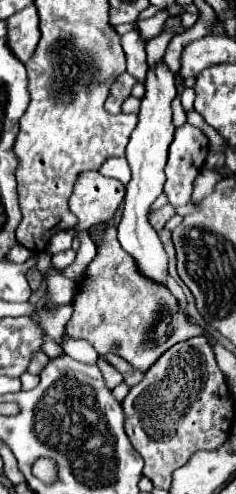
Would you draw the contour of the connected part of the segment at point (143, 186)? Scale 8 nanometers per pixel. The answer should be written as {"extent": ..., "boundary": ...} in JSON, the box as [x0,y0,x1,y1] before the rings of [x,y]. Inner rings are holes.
{"extent":[99,61,175,283],"boundary":[[[159,61],[157,67],[151,67],[147,71],[145,79],[145,97],[141,99],[141,111],[139,111],[139,123],[135,131],[131,133],[129,145],[127,145],[126,158],[110,157],[105,165],[99,169],[103,176],[113,177],[127,184],[125,193],[125,211],[123,219],[119,223],[119,243],[121,247],[133,255],[143,275],[151,277],[153,281],[165,283],[167,273],[167,253],[155,233],[155,229],[149,225],[149,207],[151,203],[161,195],[163,183],[165,183],[165,161],[167,161],[167,149],[173,141],[173,121],[171,121],[171,101],[175,99],[175,77],[169,71],[169,67]],[[129,161],[129,165],[128,162]],[[131,167],[131,170],[130,170]],[[133,173],[133,177],[131,177]]]}

